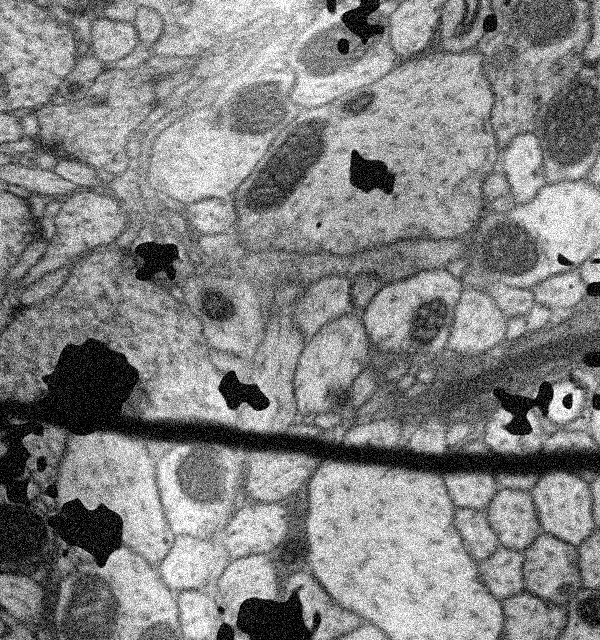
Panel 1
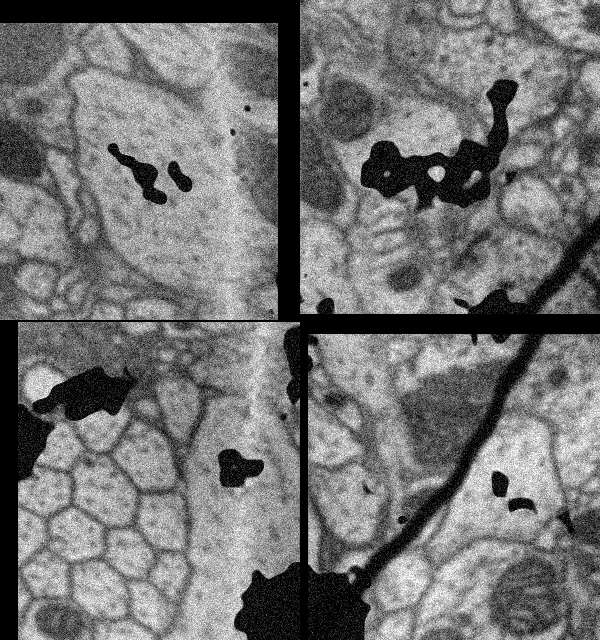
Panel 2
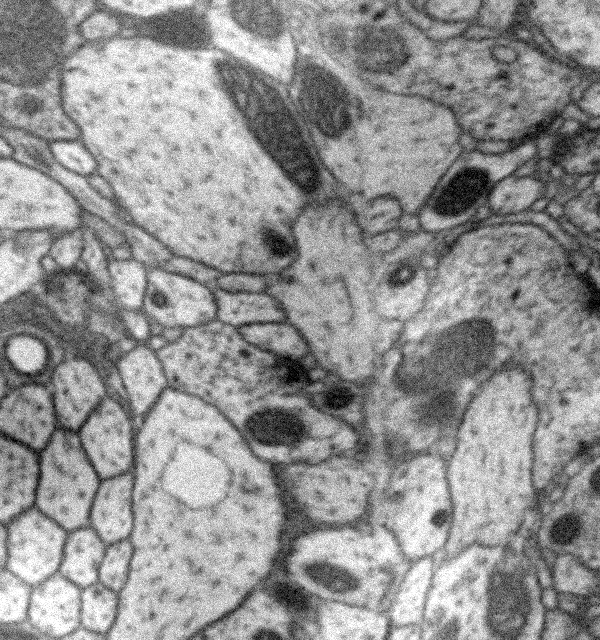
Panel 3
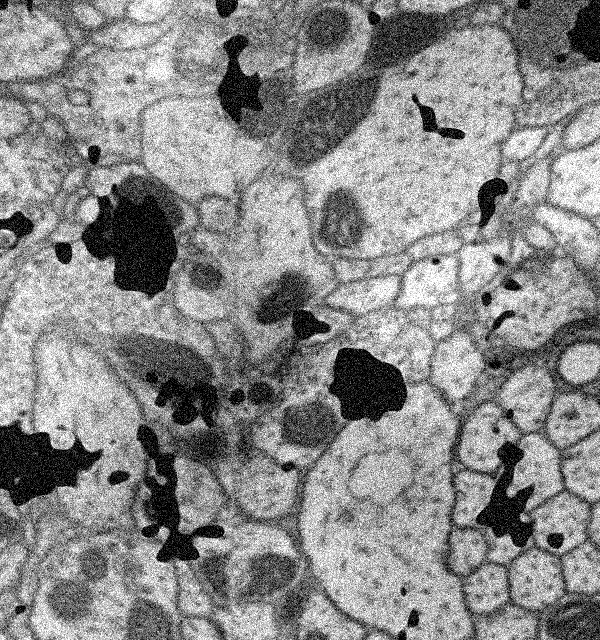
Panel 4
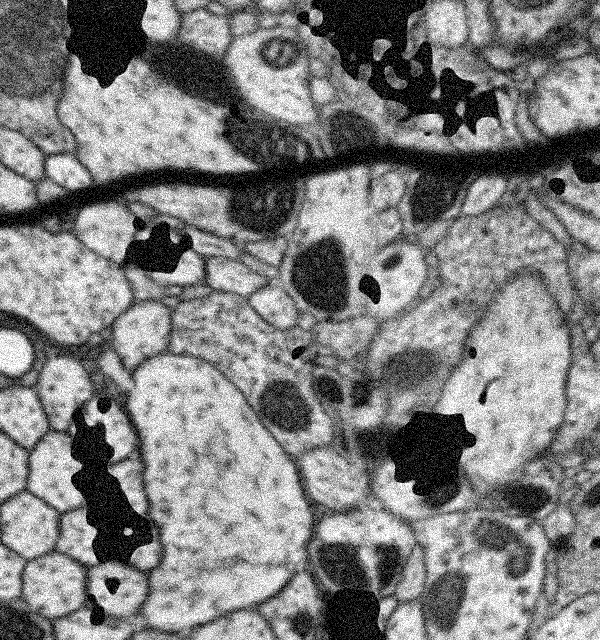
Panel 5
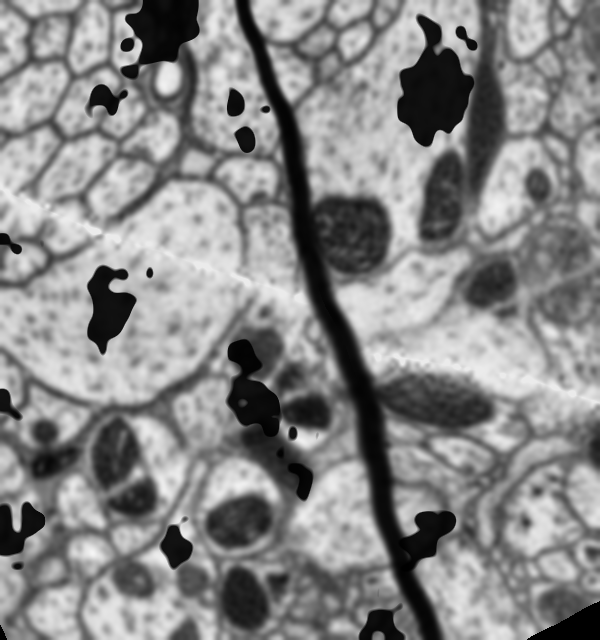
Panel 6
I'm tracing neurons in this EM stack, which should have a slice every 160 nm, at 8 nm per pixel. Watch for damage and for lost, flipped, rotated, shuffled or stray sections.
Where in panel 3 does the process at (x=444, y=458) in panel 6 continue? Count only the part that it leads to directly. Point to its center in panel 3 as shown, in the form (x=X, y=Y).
(x=515, y=195)

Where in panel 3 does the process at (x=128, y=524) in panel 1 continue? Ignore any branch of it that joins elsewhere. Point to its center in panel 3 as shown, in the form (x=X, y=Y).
(x=491, y=477)

